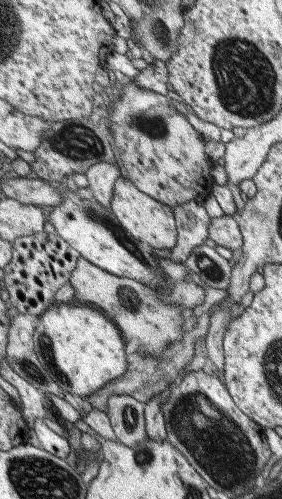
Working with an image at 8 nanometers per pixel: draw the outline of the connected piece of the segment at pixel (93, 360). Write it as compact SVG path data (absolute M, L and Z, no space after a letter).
M76 300L70 303L58 302L38 318L40 324L35 332L38 354L52 367L56 381L67 392L81 398L91 396L101 391L111 381L123 377L129 371L127 341L119 324L103 310L83 304Z

